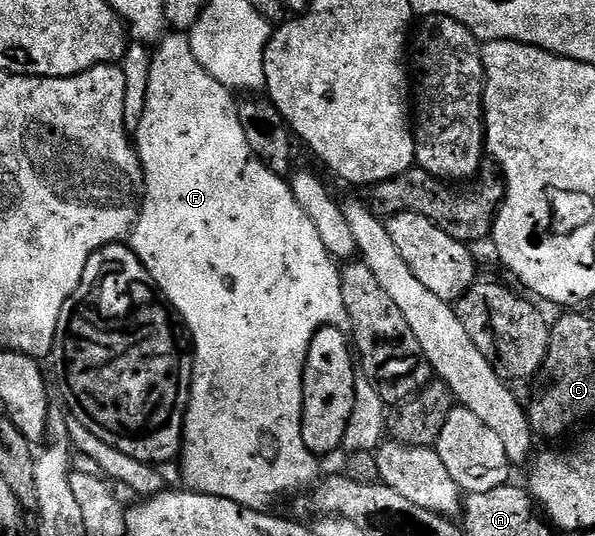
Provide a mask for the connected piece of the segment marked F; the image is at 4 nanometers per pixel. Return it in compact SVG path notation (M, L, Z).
M169 33L163 36L158 51L155 49L150 59L146 116L136 131L136 149L146 186L142 190L142 211L138 214L128 245L144 264L144 268L148 268L160 292L164 292L164 296L174 307L175 314L184 323L192 339L192 346L194 342L194 380L190 383L190 402L186 405L186 424L180 455L185 489L194 490L198 494L220 496L241 506L265 511L269 507L266 505L273 498L278 498L281 494L294 494L297 490L305 491L313 487L319 477L319 459L306 447L302 435L302 369L306 367L306 353L312 344L315 329L324 326L342 328L348 323L348 312L344 308L342 272L339 263L330 257L328 248L324 248L324 243L316 233L316 224L312 224L312 220L304 216L304 208L296 204L296 196L292 196L289 181L273 174L248 146L248 139L238 118L239 103L234 100L235 95L212 76L208 76L202 65L194 61L192 44L185 33Z

